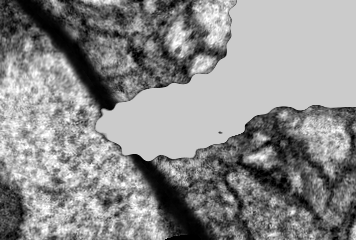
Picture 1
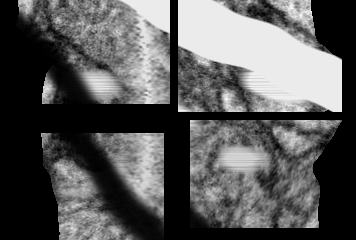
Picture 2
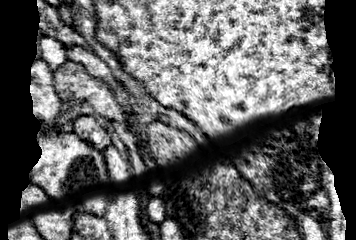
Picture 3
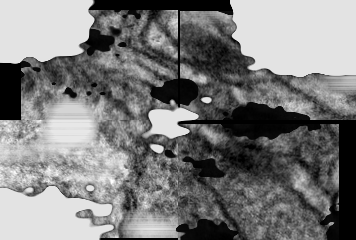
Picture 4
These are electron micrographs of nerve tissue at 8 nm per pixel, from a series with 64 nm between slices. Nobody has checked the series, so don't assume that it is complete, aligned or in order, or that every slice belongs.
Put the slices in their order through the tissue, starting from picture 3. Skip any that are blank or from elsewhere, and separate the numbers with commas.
3, 4, 2, 1

